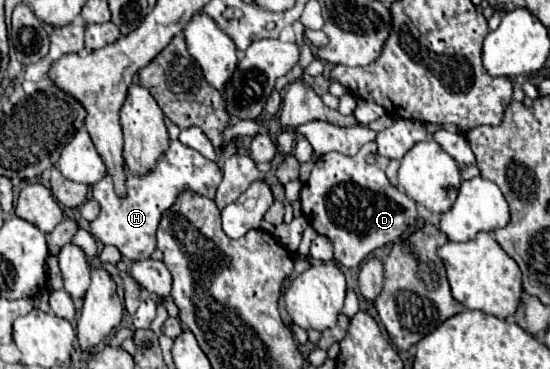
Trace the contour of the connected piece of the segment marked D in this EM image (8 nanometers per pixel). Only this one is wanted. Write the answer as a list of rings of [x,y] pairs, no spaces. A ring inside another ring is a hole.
[[[366,143],[354,157],[332,151],[332,153],[320,155],[308,181],[302,185],[300,203],[302,203],[302,213],[304,213],[306,221],[320,235],[330,237],[334,259],[348,269],[362,265],[372,251],[400,239],[406,233],[406,229],[418,221],[416,203],[388,181],[388,177],[384,173],[388,163],[390,163],[388,157],[382,157],[376,153],[376,143]],[[368,155],[374,155],[374,163],[368,163]]]

